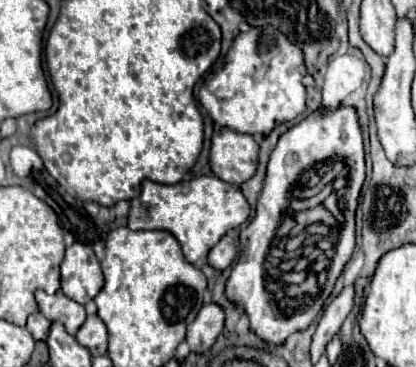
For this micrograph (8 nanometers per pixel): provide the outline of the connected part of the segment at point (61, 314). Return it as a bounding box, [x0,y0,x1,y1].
[35,290,85,336]

